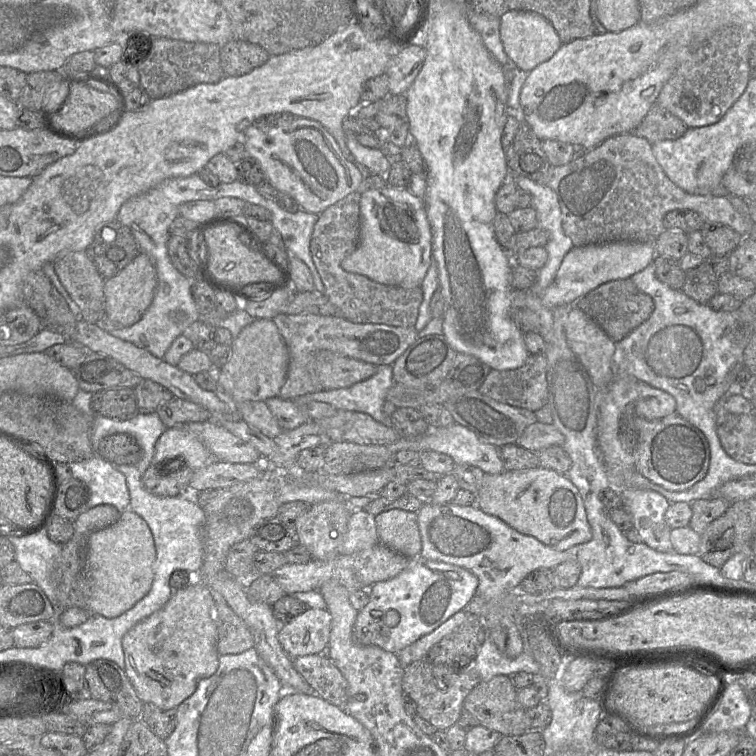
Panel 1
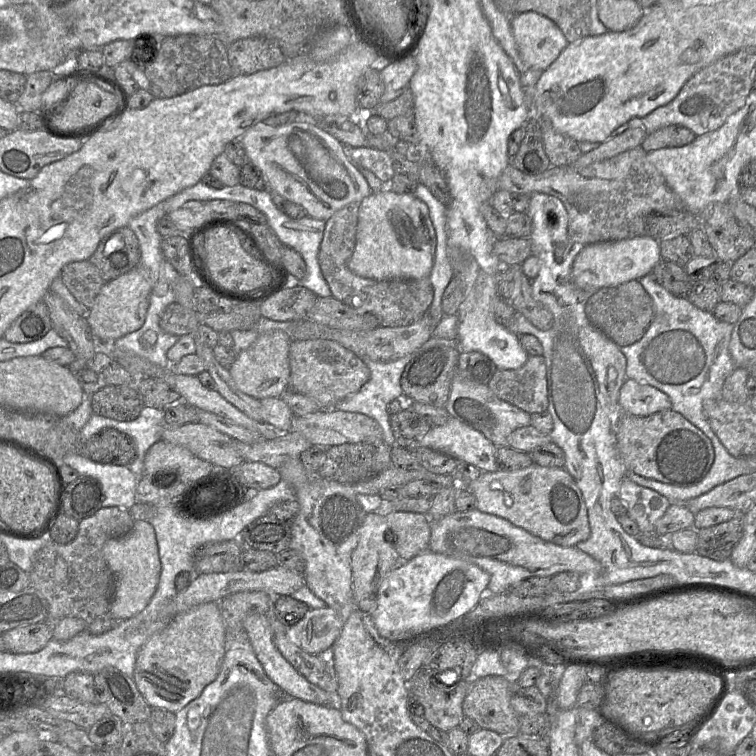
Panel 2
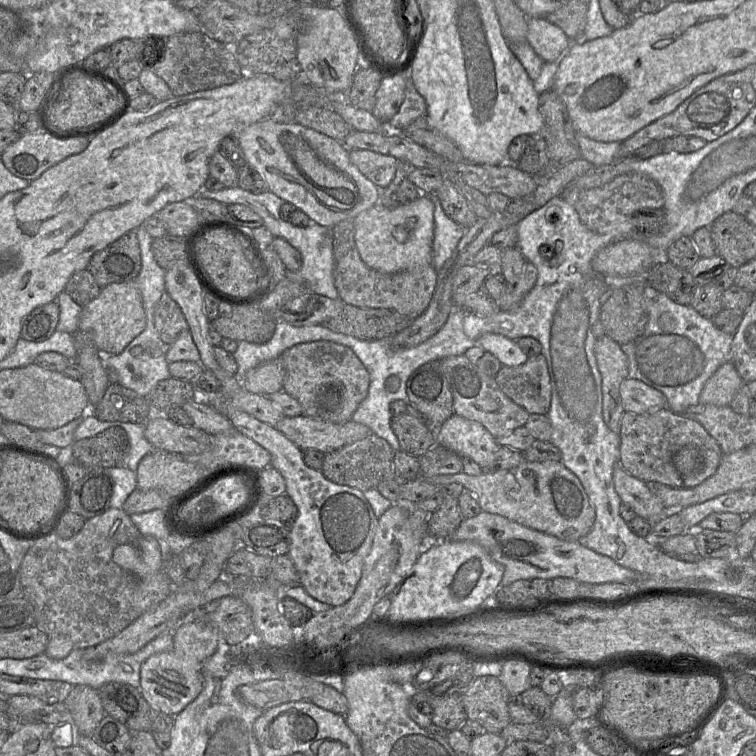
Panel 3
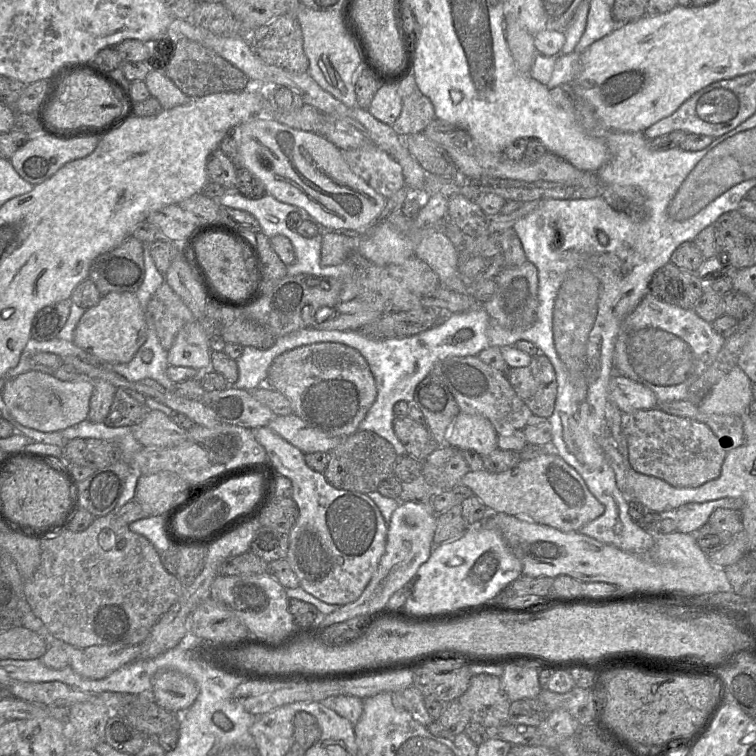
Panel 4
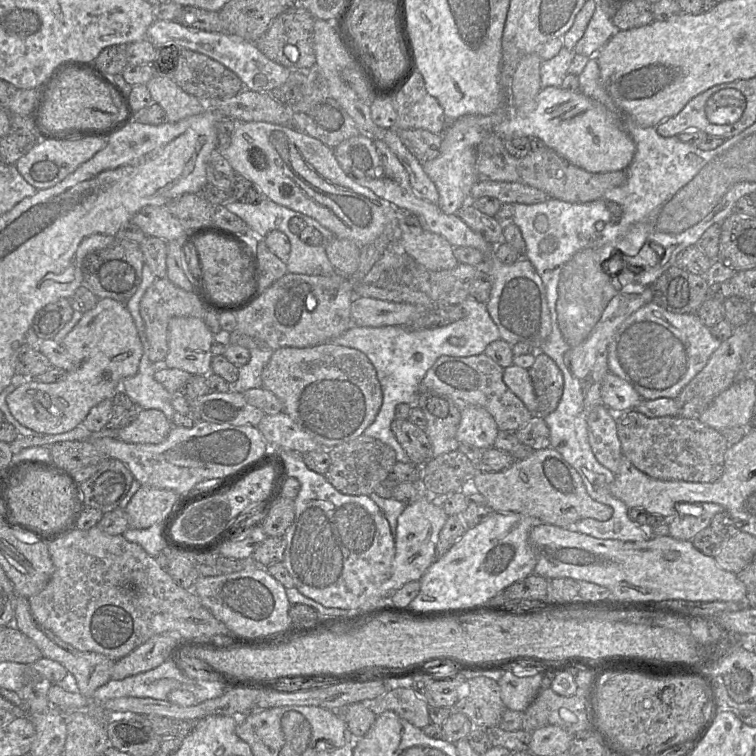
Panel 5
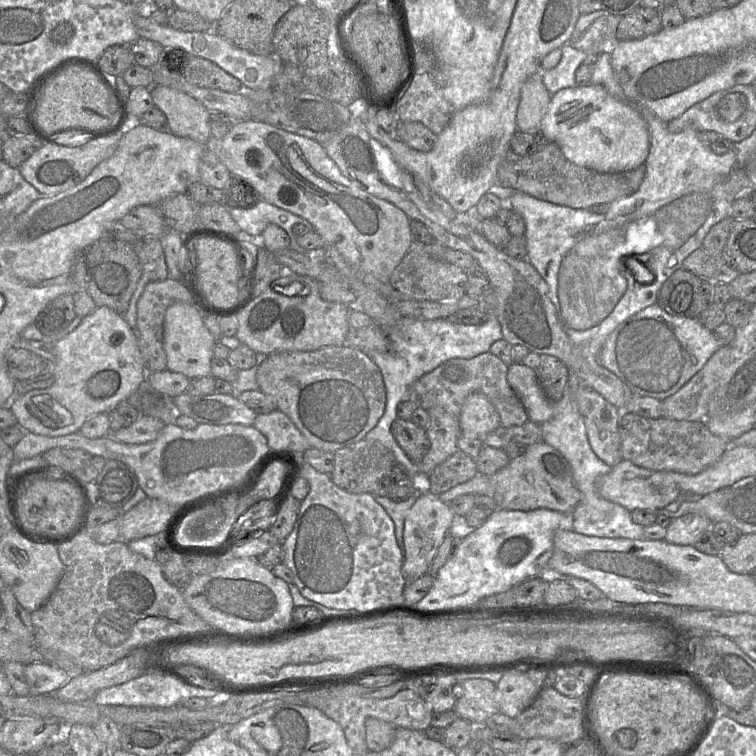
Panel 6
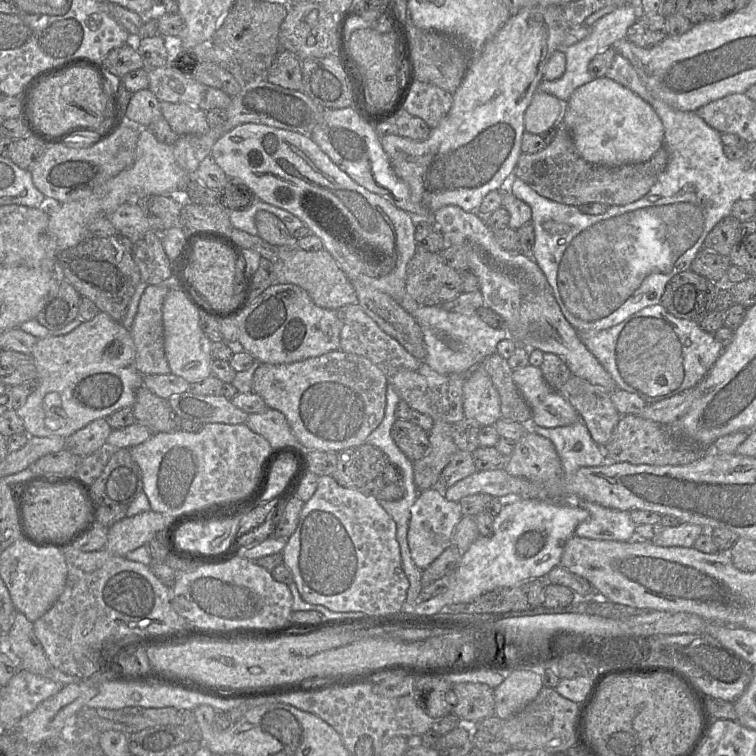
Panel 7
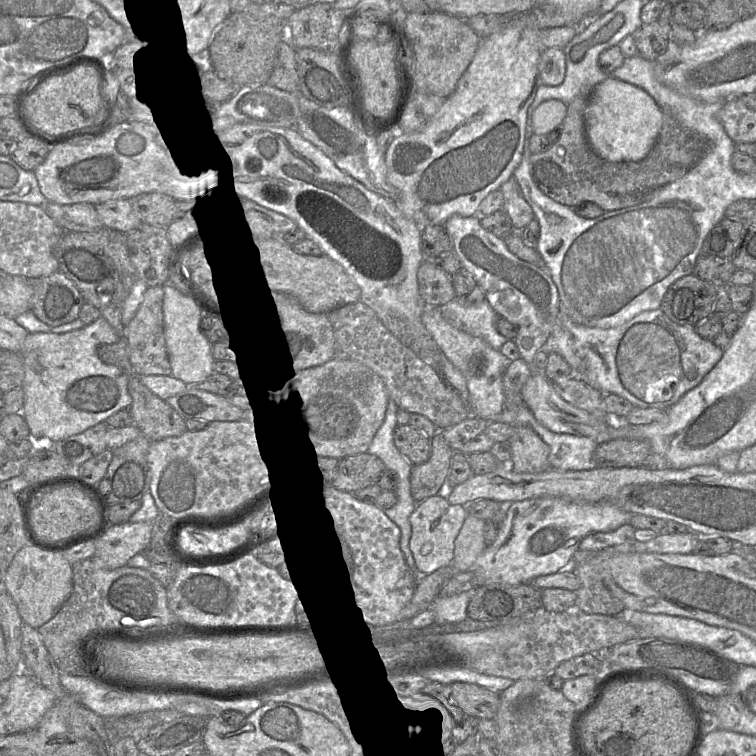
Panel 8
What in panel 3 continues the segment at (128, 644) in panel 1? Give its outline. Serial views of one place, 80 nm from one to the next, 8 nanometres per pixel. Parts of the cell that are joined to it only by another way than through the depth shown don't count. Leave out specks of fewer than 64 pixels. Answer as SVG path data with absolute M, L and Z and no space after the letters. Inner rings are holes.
M191 621L173 633L170 651L149 657L141 667L142 696L157 712L176 716L193 702L204 688L202 665L219 648L219 633L206 621Z

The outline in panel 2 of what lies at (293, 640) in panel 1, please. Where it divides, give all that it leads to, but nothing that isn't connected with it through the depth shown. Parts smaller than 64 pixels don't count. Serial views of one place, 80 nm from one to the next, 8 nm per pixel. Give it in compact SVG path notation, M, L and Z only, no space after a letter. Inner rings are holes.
M332 608L309 609L296 624L287 628L288 639L310 654L329 654L344 622Z

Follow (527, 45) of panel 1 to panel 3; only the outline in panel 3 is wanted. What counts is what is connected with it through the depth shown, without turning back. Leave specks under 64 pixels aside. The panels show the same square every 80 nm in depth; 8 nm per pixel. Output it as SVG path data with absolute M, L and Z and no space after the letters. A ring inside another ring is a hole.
M546 17L527 19L526 41L545 62L554 62L570 45L570 38Z

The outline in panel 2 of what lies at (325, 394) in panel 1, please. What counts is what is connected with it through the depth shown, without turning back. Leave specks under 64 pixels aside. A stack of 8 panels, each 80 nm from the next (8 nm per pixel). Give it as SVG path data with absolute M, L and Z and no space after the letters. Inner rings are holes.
M410 355L391 362L373 361L364 359L364 363L370 369L370 379L359 391L353 393L336 403L333 408L340 411L348 411L365 414L374 419L382 429L382 439L392 448L396 446L395 438L391 428L390 415L387 412L387 405L395 399L403 399L404 392L401 387L401 376L405 366L410 360Z

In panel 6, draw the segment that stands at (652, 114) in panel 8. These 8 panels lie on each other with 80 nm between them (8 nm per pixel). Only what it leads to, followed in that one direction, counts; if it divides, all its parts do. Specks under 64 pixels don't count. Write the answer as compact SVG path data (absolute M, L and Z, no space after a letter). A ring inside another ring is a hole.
M590 83L561 89L551 95L539 133L549 142L556 143L566 159L573 164L600 173L623 172L642 166L650 150L648 127L639 109L627 100L615 98L604 87Z

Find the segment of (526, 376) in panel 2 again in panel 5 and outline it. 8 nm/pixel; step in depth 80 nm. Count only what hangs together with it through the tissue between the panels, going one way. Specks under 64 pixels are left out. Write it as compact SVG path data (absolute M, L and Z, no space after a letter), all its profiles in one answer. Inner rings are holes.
M542 352L535 353L535 362L528 369L538 401L536 415L552 413L563 394L563 374L552 358Z

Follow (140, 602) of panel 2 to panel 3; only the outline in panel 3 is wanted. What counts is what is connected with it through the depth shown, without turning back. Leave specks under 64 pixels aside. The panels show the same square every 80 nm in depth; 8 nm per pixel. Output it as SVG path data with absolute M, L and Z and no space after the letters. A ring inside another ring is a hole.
M141 536L137 543L118 546L113 560L124 570L139 576L151 576L163 569L160 545L153 536Z

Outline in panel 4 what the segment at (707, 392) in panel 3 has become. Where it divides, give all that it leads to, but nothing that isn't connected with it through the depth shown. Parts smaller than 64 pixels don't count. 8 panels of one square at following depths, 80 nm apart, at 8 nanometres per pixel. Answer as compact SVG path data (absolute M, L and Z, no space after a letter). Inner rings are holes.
M735 366L698 406L703 413L741 416L748 411L752 401L752 381L739 366Z

